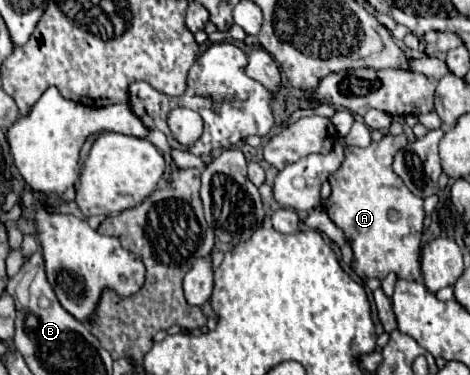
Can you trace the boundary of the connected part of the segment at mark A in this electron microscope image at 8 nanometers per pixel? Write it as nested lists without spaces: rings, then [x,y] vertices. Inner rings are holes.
[[[383,136],[381,142],[371,142],[367,148],[345,148],[343,166],[329,176],[331,196],[325,202],[327,216],[339,226],[355,254],[353,270],[359,278],[383,280],[393,268],[405,280],[419,280],[421,230],[423,230],[423,198],[417,198],[403,186],[403,180],[393,172],[393,156],[407,144],[407,136]],[[395,208],[399,220],[391,222],[387,212]]]

